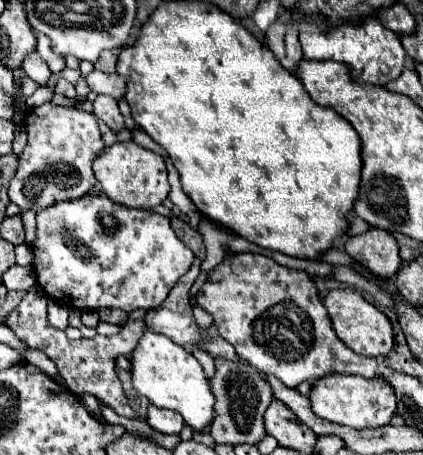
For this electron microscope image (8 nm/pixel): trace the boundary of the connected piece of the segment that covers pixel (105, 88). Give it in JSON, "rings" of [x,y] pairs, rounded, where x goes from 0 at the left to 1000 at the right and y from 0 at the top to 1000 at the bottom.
{"rings":[[[217,156],[213,165],[203,165],[203,182],[222,204],[241,204],[241,209],[260,209],[270,218],[293,213],[293,196],[298,196],[298,174],[288,174],[274,160],[241,160],[241,156]]]}

